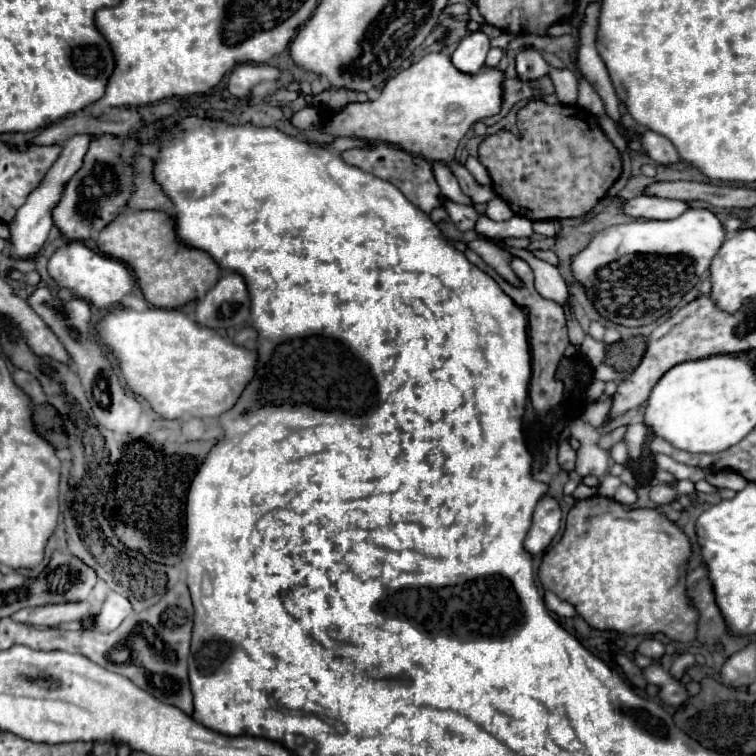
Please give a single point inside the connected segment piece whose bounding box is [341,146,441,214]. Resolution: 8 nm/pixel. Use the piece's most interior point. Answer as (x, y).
(416, 181)

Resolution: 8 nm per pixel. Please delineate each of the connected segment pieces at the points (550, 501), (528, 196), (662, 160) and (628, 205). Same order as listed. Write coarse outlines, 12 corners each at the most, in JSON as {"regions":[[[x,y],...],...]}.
{"regions":[[[541,498],[525,550],[543,552],[561,526],[559,502]],[[531,100],[479,146],[529,220],[583,216],[623,172],[597,118]],[[639,134],[643,152],[655,164],[679,162],[675,146],[661,134]],[[637,196],[623,204],[633,218],[673,220],[687,210],[681,200]]]}

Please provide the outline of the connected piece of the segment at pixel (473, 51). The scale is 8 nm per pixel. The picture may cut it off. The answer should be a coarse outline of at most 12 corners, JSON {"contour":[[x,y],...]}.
{"contour":[[471,32],[451,60],[465,74],[485,64],[487,34]]}

